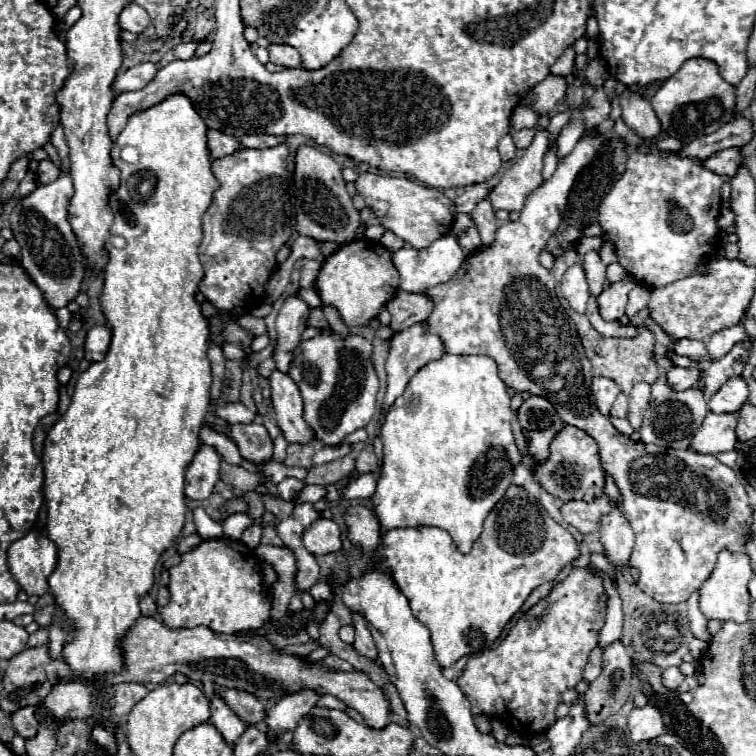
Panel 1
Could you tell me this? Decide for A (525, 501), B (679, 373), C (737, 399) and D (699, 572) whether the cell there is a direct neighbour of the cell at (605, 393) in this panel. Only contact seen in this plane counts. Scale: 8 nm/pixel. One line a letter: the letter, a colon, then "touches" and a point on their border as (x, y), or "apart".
A: apart
B: apart
C: apart
D: touches (595, 402)

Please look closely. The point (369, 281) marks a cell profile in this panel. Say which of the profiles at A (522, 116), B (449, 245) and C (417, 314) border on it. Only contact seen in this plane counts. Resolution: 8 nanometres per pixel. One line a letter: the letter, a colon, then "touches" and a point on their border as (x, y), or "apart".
A: apart
B: touches (396, 270)
C: touches (391, 298)

